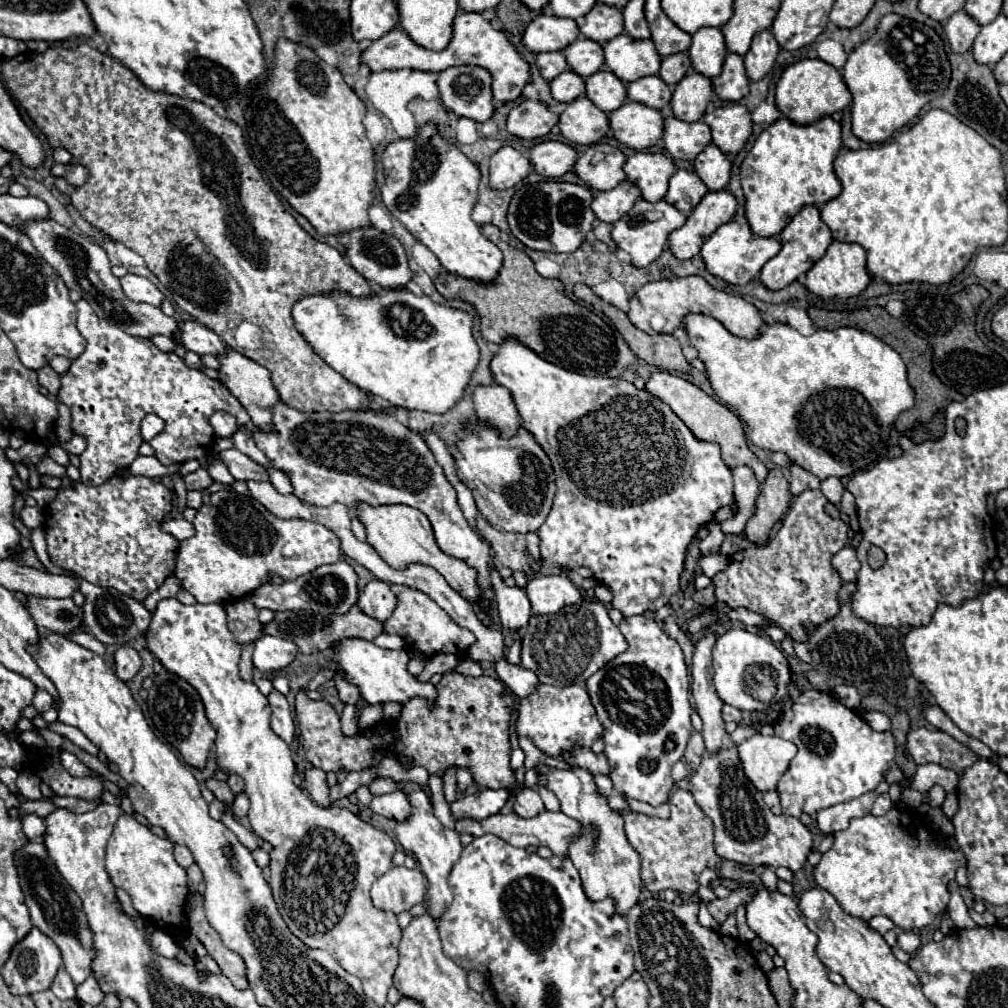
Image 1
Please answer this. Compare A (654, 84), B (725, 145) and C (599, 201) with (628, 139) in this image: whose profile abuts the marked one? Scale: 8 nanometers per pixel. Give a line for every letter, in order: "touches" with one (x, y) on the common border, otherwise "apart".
A: touches (644, 104)
B: apart
C: apart

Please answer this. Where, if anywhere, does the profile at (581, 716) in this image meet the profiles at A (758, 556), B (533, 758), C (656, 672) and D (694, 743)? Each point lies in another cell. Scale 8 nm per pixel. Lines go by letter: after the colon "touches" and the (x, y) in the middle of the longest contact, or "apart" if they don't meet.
A: apart
B: touches (538, 748)
C: touches (594, 710)
D: apart

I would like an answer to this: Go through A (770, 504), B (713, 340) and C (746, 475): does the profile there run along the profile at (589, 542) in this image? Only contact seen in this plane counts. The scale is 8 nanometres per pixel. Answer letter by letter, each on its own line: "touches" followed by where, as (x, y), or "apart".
A: apart
B: apart
C: touches (733, 487)

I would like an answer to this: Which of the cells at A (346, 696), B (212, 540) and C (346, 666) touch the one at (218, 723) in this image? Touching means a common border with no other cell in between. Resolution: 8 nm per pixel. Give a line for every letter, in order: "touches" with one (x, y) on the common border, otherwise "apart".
A: apart
B: touches (211, 603)
C: apart

